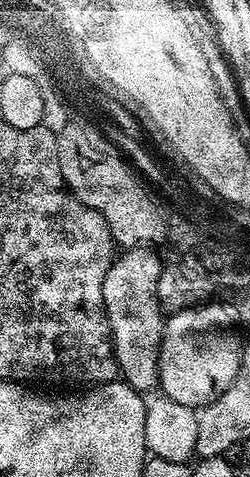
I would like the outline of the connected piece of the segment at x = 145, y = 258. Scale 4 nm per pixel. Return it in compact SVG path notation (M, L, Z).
M144 246L120 251L112 259L103 283L103 309L107 311L107 325L111 328L111 348L115 352L117 372L140 394L147 394L159 382L159 351L165 323L165 313L157 298L160 278L157 251Z

